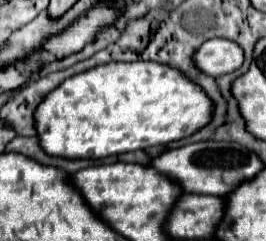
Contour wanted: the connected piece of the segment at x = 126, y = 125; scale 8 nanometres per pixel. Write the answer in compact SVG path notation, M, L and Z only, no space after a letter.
M158 62L102 64L64 80L36 108L36 134L48 156L106 158L186 138L208 124L212 102L180 70Z

